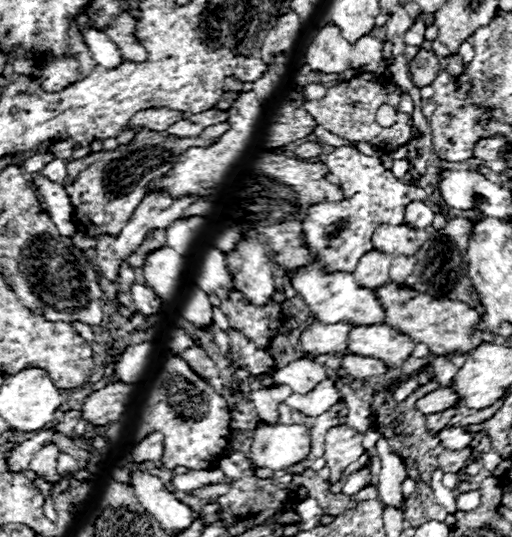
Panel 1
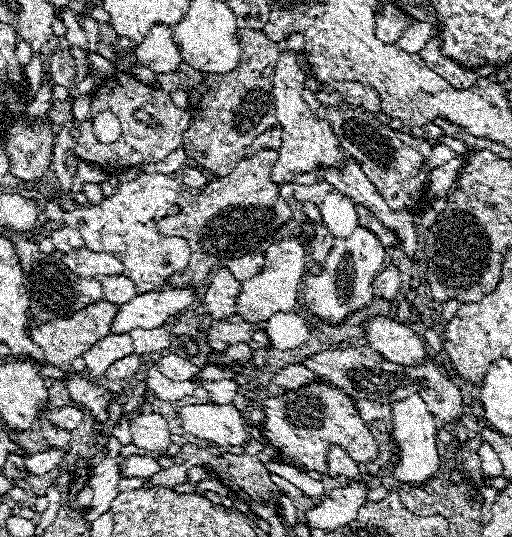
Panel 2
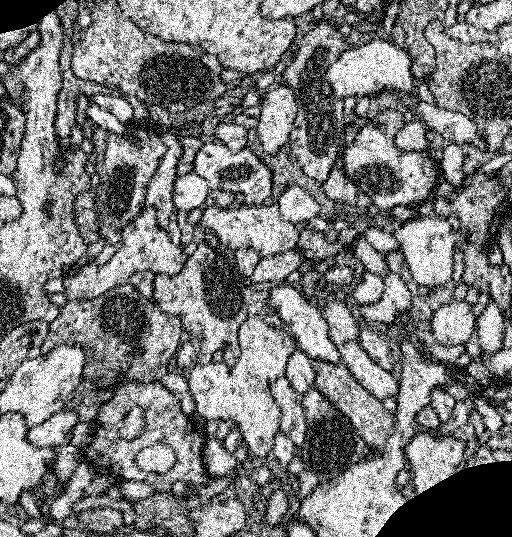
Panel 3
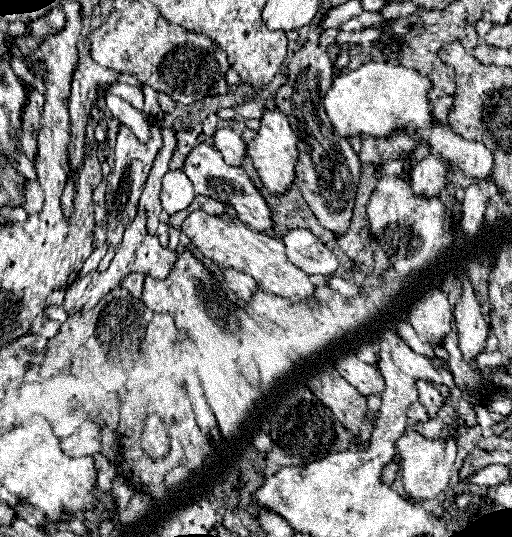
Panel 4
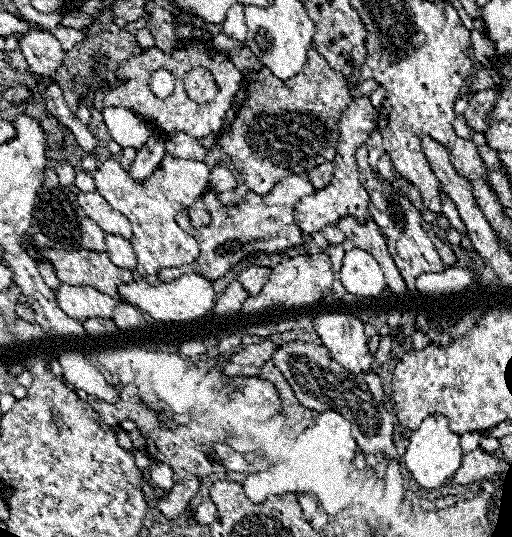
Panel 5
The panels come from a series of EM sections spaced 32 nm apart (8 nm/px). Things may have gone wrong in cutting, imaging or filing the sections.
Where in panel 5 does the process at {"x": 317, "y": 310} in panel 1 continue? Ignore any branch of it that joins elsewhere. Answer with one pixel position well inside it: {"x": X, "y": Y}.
{"x": 192, "y": 298}

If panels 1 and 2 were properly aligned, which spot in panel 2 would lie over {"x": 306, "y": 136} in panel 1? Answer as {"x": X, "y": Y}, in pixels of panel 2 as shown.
{"x": 195, "y": 159}

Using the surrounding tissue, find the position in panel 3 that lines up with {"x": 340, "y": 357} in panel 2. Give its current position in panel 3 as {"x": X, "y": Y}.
{"x": 306, "y": 159}

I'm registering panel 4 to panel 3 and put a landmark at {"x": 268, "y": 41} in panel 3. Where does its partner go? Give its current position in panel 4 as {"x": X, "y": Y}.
{"x": 266, "y": 51}

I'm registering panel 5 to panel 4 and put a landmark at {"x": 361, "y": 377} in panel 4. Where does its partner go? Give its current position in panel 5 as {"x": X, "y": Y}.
{"x": 78, "y": 299}

